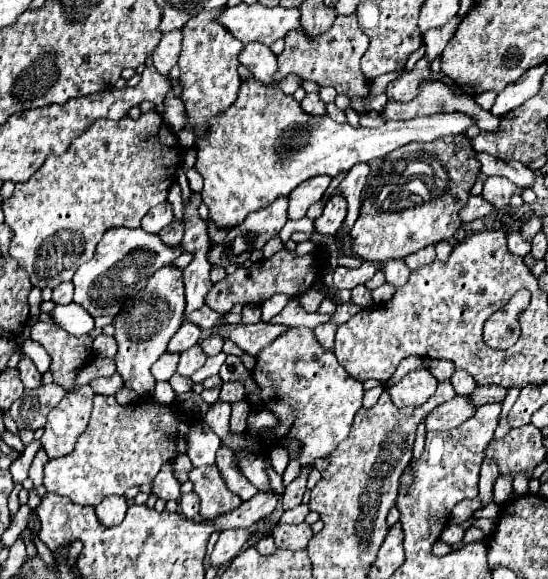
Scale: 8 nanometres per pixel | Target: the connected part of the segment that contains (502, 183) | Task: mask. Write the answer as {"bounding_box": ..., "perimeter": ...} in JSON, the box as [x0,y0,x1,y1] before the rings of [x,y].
{"bounding_box":[483,177,525,209],"perimeter":[[[487,177],[485,187],[483,187],[483,197],[497,209],[509,205],[511,197],[517,193],[521,195],[525,189],[519,189],[517,185],[511,185],[511,181],[507,181],[505,177]]]}

